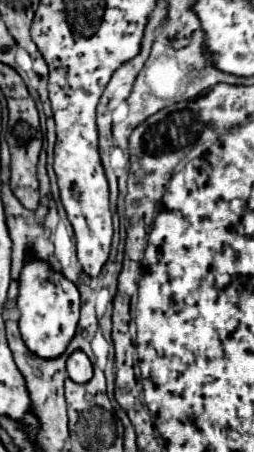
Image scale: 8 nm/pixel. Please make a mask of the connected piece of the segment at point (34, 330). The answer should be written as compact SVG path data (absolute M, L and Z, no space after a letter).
M26 252L24 266L20 270L18 288L18 310L20 310L20 334L26 346L40 358L56 358L70 344L76 324L80 318L80 294L64 274L50 268L48 262L38 260L34 252Z

